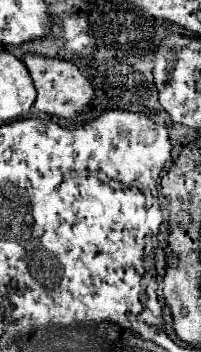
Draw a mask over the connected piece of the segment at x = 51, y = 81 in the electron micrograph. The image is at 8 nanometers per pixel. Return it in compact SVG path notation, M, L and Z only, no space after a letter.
M24 55L24 65L30 71L30 77L34 79L34 87L38 91L34 107L42 113L50 113L62 119L76 119L80 117L94 101L94 89L88 77L80 73L80 69L74 63L58 61L58 59L46 59L38 55Z

